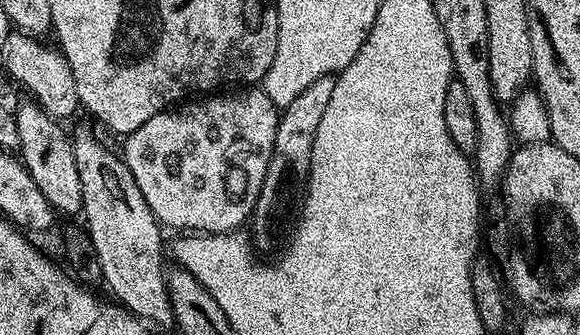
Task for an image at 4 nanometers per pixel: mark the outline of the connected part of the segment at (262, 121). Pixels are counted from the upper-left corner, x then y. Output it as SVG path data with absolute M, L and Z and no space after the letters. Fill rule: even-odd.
M253 85L248 89L233 89L230 91L233 91L230 95L213 93L208 97L201 97L196 101L185 101L172 109L163 110L155 117L151 117L151 121L143 121L143 125L139 125L139 129L135 129L129 135L124 136L125 151L123 150L123 158L127 169L131 169L131 177L135 177L135 185L139 185L139 193L143 193L151 213L157 218L157 222L166 228L186 227L184 230L189 233L224 235L227 231L238 230L242 226L241 222L244 219L246 222L253 214L253 209L257 205L257 198L261 195L263 177L267 173L267 165L271 161L271 153L275 145L275 129L279 118L279 108L271 101L271 97L267 97L267 93L260 86Z

